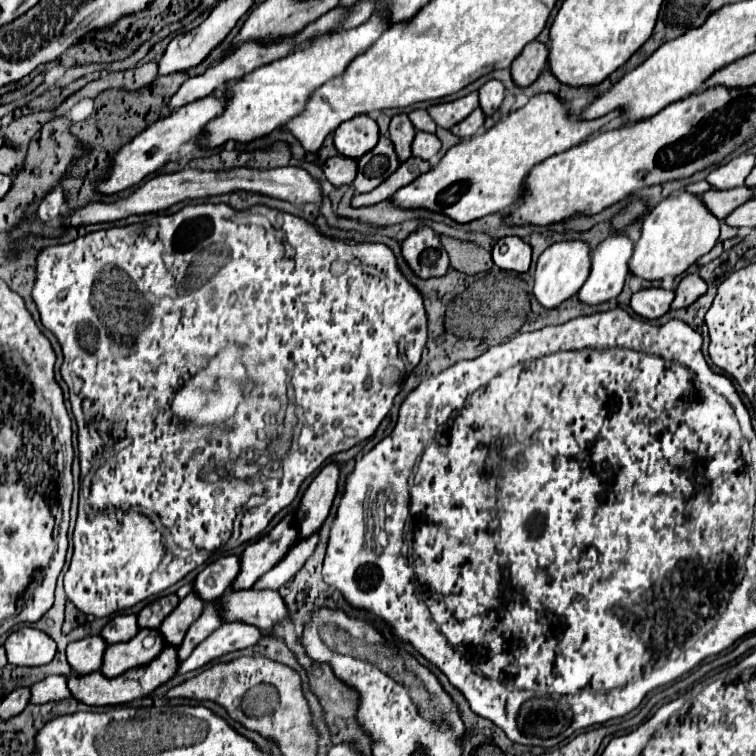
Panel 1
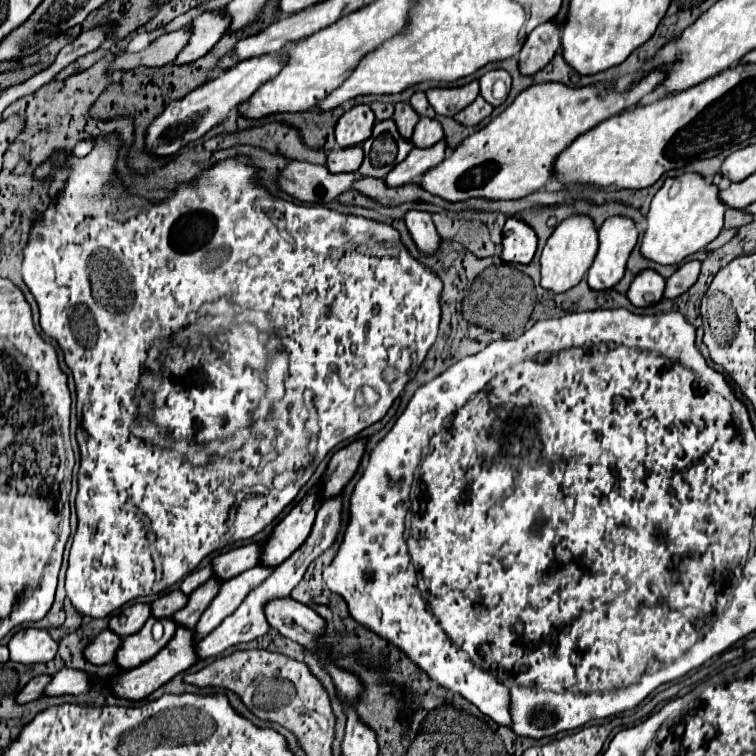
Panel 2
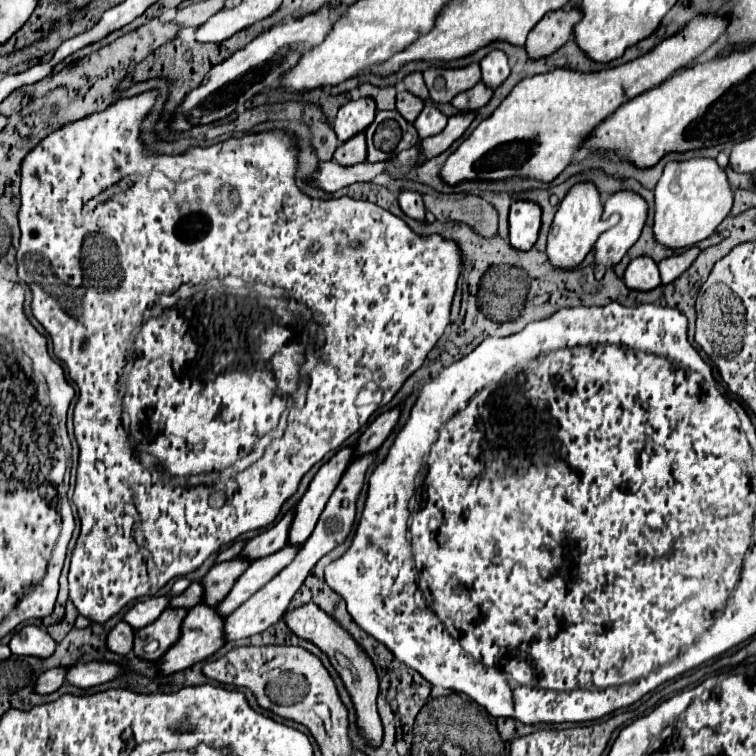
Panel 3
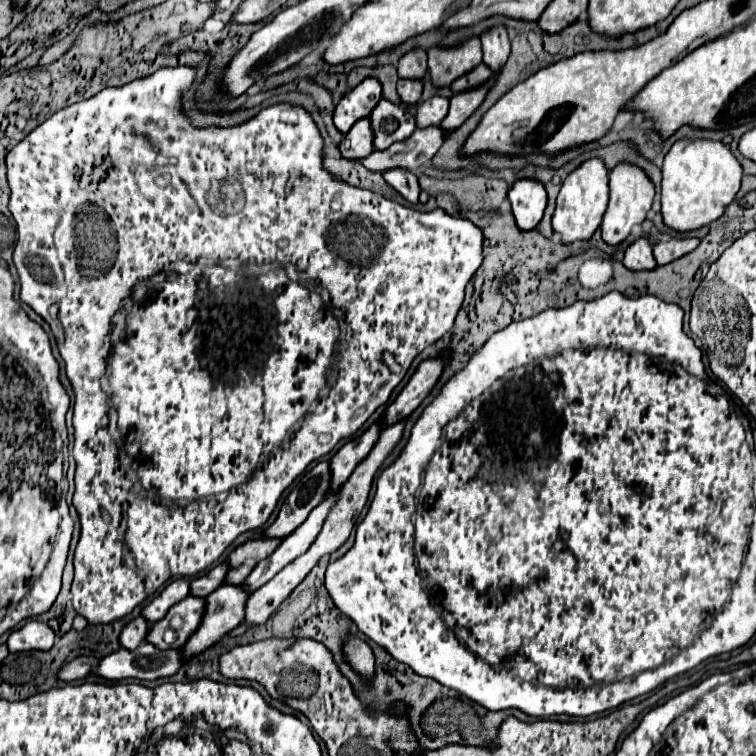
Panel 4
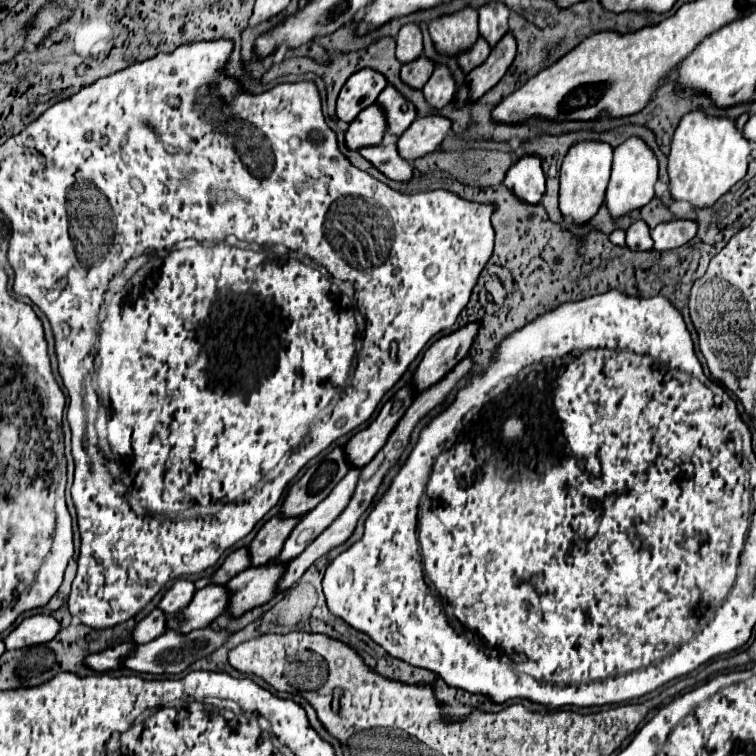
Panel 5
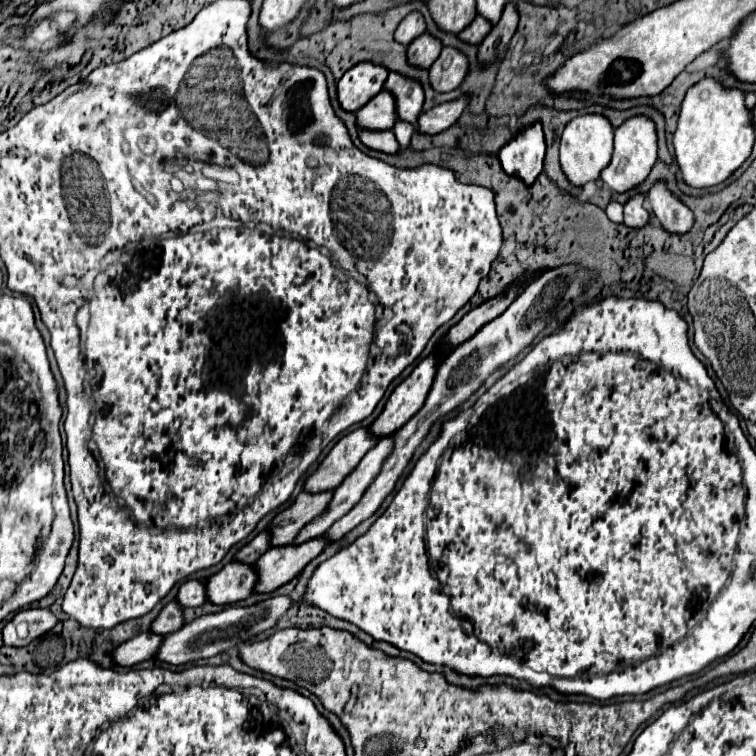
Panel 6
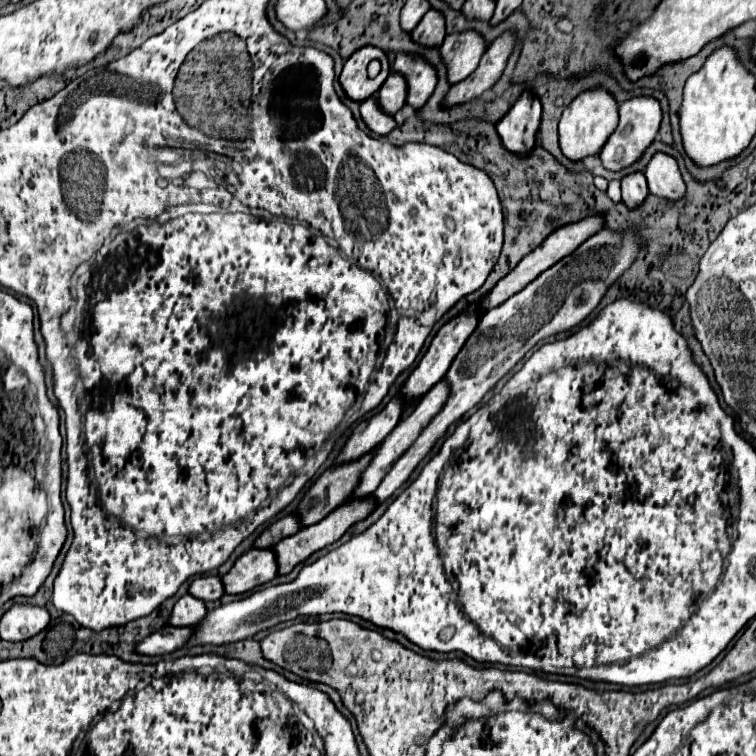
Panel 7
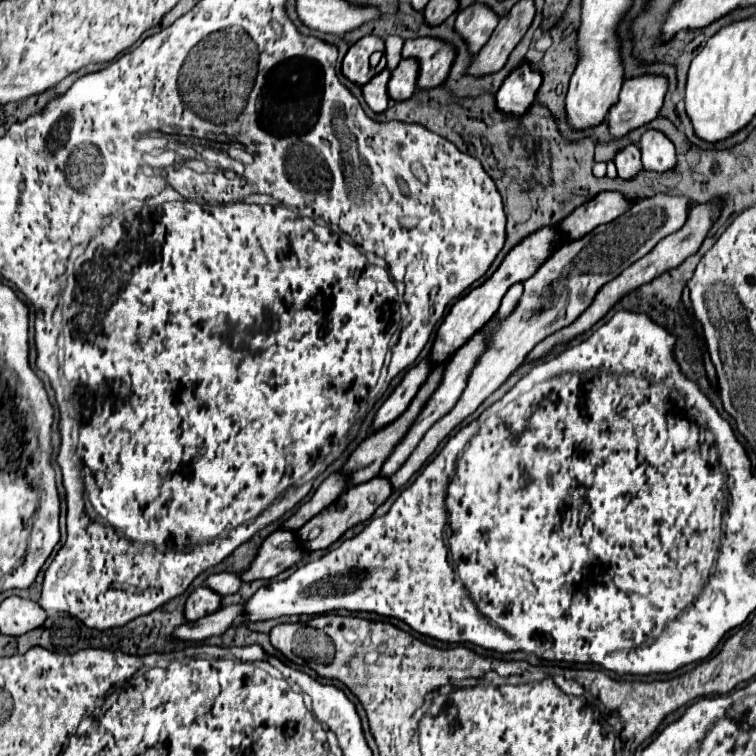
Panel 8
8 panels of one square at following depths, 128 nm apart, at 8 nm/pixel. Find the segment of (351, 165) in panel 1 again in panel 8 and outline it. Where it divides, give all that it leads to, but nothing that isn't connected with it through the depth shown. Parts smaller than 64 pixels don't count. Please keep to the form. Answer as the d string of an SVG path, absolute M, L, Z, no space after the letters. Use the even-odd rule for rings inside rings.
M404 58L398 68L392 72L392 78L388 82L388 94L394 100L406 100L412 96L418 88L418 70L420 64L412 58Z

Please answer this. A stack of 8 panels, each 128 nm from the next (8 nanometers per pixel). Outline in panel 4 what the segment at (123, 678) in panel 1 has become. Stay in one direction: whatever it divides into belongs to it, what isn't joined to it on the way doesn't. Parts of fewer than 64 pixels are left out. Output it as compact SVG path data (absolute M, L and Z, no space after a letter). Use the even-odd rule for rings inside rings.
M222 584L212 596L206 598L206 614L200 628L190 636L184 646L184 652L190 656L200 654L208 646L216 644L226 632L244 622L246 616L246 600L250 592L244 586Z

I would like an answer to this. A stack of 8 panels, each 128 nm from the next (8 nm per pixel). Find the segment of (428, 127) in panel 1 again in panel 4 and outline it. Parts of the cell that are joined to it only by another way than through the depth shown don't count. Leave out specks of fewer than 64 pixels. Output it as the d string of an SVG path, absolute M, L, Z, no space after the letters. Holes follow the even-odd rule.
M414 48L398 60L400 78L424 78L426 74L426 50Z

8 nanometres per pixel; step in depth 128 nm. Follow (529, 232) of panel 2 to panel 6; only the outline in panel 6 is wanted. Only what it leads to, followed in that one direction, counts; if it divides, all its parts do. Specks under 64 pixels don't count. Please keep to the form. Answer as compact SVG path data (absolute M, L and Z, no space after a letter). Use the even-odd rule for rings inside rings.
M534 122L518 130L498 152L502 168L510 176L520 176L526 184L532 184L542 172L544 162L544 134L542 124Z

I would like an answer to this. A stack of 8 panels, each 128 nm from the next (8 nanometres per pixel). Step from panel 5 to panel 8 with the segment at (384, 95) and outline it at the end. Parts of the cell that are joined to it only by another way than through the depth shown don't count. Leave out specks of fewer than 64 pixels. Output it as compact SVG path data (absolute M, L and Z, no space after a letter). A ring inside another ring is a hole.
M414 38L406 40L402 48L404 58L416 58L420 62L418 88L434 88L444 82L450 74L450 68L456 58L456 48L452 42L442 38Z

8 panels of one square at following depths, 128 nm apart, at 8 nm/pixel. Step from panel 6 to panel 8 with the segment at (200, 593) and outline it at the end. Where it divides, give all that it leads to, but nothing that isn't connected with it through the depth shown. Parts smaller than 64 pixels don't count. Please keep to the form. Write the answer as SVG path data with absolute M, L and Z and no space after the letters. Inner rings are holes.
M220 572L220 574L212 574L206 580L206 586L210 586L212 590L216 590L218 594L226 596L226 594L236 594L242 586L242 578L234 572Z

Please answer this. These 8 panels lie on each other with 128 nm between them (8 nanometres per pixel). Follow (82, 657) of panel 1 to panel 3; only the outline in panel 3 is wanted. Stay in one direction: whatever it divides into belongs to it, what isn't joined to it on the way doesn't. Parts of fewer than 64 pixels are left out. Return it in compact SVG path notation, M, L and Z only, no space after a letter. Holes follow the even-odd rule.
M118 622L108 634L108 648L120 656L126 656L132 652L132 638L134 630L126 622Z

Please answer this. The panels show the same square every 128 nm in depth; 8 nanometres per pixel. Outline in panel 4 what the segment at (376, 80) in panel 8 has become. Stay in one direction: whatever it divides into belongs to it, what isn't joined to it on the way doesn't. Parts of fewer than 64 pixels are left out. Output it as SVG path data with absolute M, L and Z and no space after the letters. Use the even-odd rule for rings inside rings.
M388 168L380 172L384 176L384 180L396 188L408 202L418 202L418 194L420 194L420 186L418 186L418 178L404 168Z

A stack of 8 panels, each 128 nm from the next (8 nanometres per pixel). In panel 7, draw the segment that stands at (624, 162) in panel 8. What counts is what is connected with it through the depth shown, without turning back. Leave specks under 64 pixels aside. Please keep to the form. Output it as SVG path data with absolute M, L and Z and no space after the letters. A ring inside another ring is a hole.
M630 172L622 178L622 200L628 208L634 208L642 204L642 200L648 194L648 184L644 178L644 172Z

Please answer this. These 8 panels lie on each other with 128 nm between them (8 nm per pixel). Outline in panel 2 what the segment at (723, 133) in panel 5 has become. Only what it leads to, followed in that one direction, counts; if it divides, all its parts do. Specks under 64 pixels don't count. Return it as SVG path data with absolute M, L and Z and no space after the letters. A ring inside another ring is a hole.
M684 172L674 178L666 178L664 186L656 192L650 210L648 210L648 228L642 240L642 254L658 264L680 264L686 256L706 248L722 230L726 206L720 200L720 188L714 182L708 182L706 176L698 172Z

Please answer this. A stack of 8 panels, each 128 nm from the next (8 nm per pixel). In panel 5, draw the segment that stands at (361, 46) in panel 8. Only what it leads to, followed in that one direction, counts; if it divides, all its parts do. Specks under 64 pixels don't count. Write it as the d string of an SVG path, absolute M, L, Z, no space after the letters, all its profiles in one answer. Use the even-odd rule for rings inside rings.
M362 68L360 72L352 74L344 88L338 94L336 100L336 116L342 122L352 122L362 108L370 106L376 102L378 94L386 86L386 76L372 70L372 68Z

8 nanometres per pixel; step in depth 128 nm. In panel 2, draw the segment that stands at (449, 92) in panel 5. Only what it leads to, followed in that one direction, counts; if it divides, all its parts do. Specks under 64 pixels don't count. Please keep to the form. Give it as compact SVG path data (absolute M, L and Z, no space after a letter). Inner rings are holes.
M428 116L420 118L420 122L416 124L414 134L412 134L412 142L418 148L428 148L428 146L436 144L442 138L444 138L442 124L436 118L428 118Z

